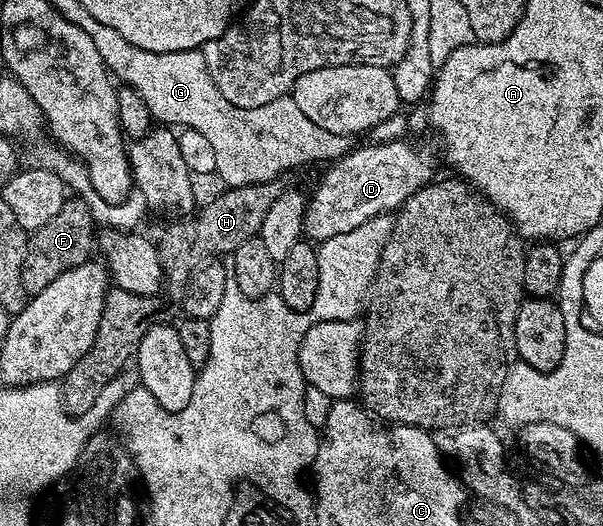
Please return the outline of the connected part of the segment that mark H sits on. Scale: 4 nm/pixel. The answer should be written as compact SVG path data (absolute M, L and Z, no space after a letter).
M277 180L225 188L218 198L211 199L202 210L200 207L195 217L170 221L165 235L155 242L161 267L165 273L165 282L173 285L177 292L184 291L190 275L197 270L199 264L221 256L217 254L232 255L233 250L239 248L239 244L243 244L248 238L258 237L263 216L267 216L271 204L275 204L282 189L282 183Z

